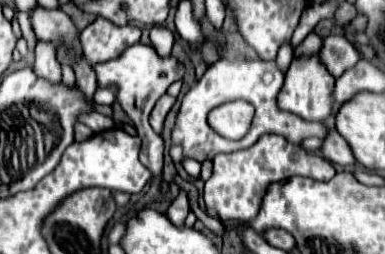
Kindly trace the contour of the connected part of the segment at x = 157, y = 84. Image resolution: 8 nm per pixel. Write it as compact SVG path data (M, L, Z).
M135 43L135 45L127 47L117 59L97 63L97 65L93 65L93 69L97 71L97 83L101 87L111 85L111 83L119 87L117 101L121 103L123 111L131 117L131 121L137 129L137 135L143 141L141 163L153 173L153 177L161 177L161 171L163 171L163 139L161 139L161 135L157 135L149 127L149 113L151 113L153 105L157 103L157 99L167 91L167 87L173 81L179 81L183 77L183 73L185 73L183 63L179 63L179 59L173 57L173 55L161 59L151 45Z

